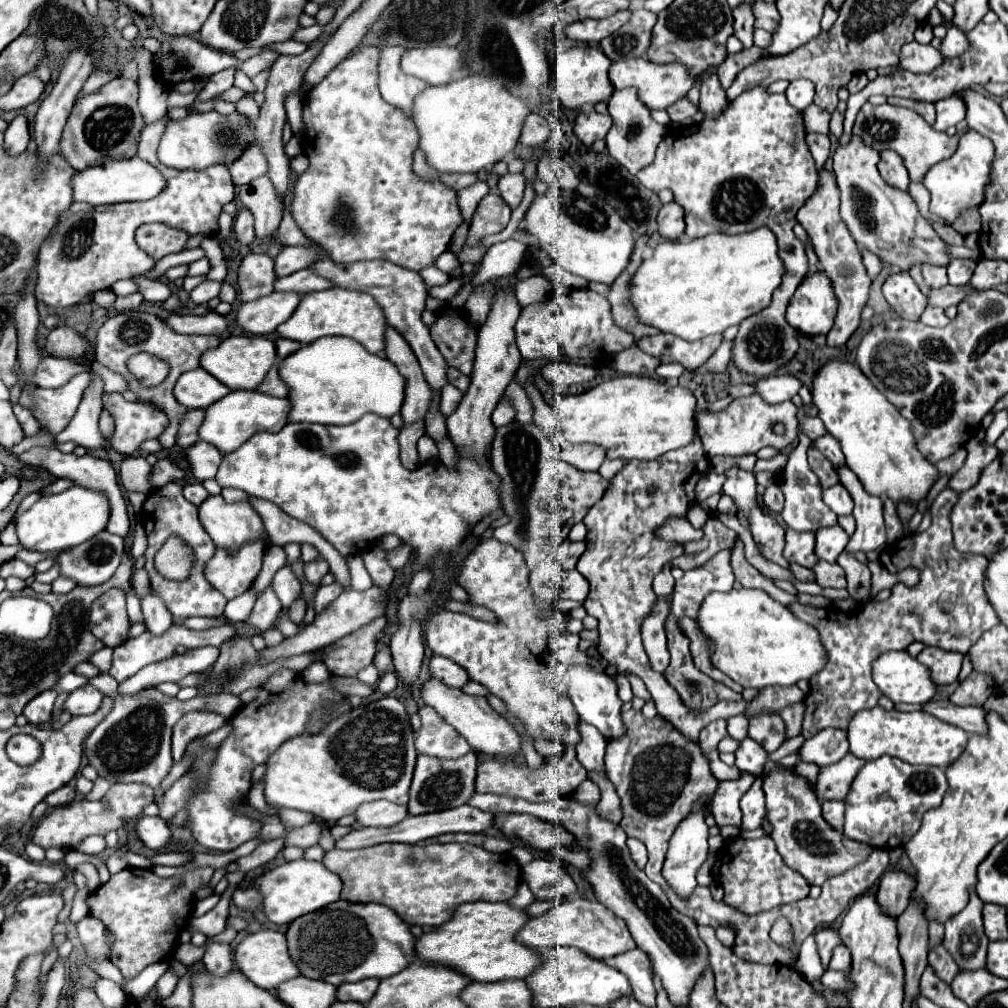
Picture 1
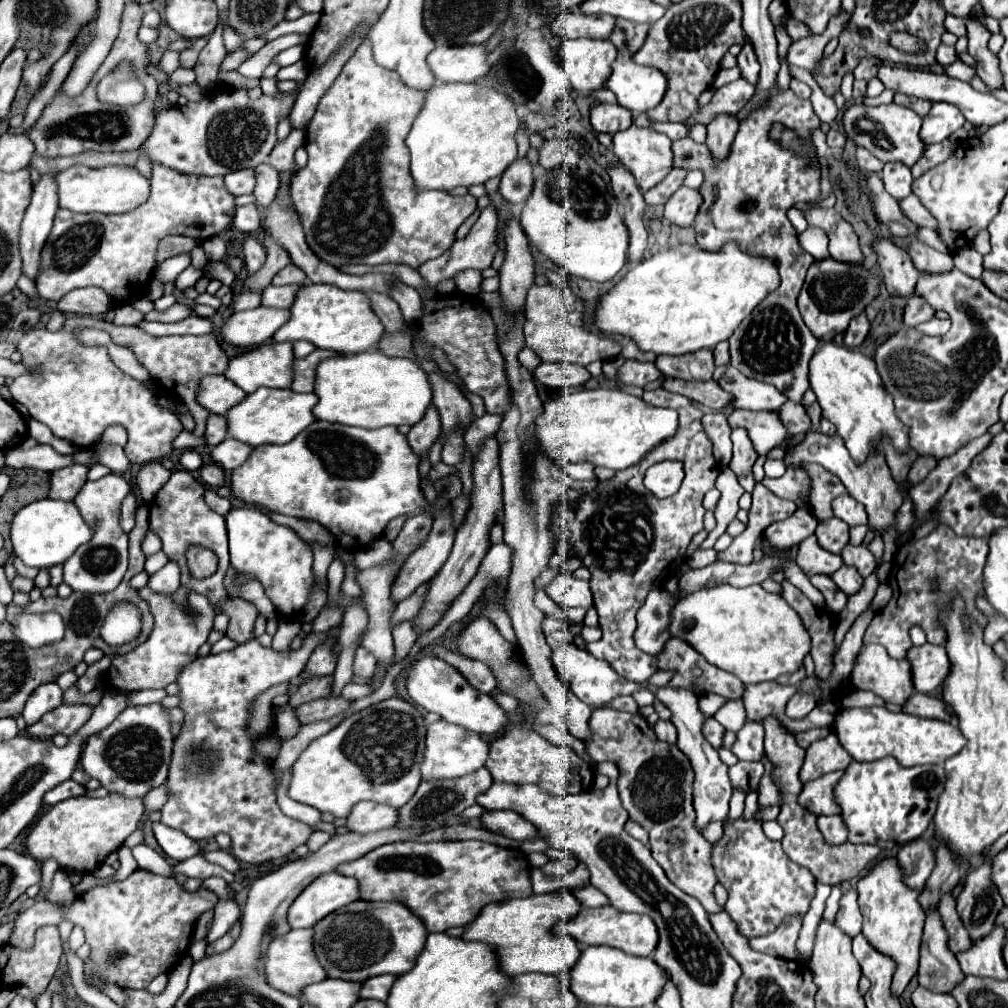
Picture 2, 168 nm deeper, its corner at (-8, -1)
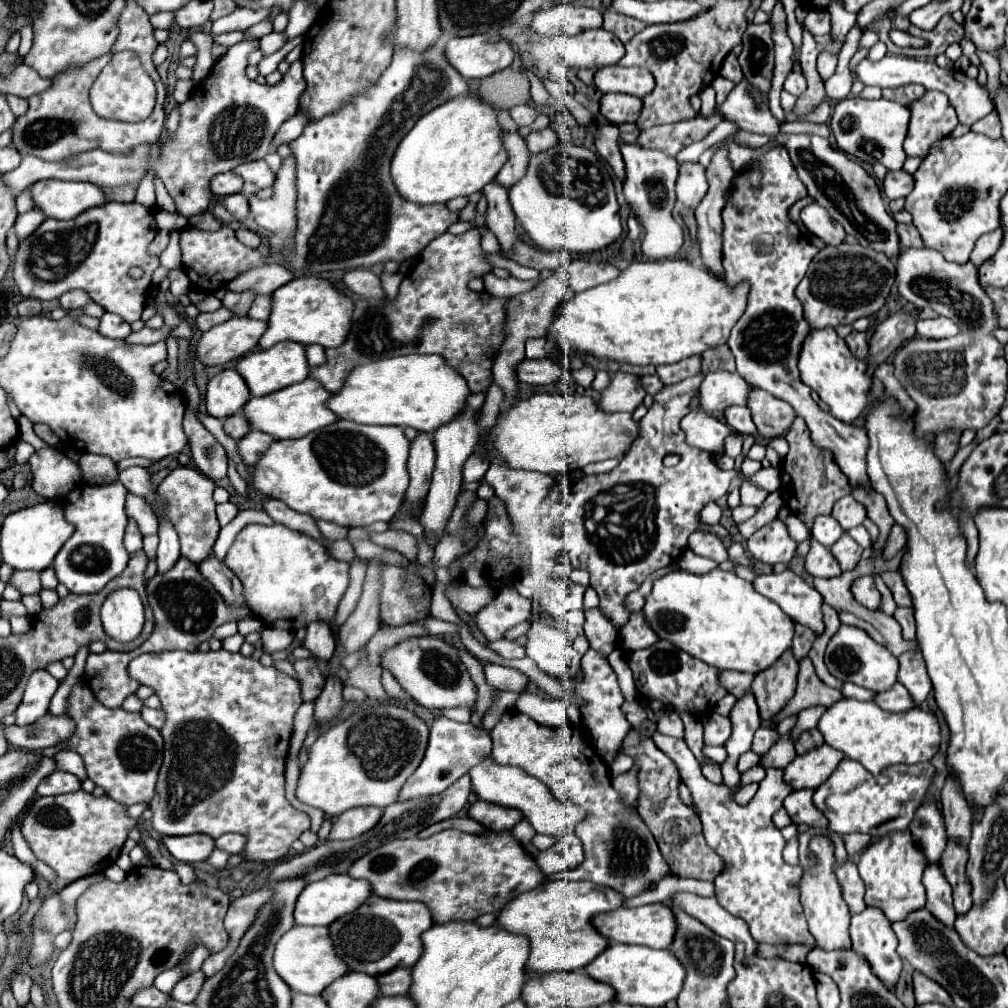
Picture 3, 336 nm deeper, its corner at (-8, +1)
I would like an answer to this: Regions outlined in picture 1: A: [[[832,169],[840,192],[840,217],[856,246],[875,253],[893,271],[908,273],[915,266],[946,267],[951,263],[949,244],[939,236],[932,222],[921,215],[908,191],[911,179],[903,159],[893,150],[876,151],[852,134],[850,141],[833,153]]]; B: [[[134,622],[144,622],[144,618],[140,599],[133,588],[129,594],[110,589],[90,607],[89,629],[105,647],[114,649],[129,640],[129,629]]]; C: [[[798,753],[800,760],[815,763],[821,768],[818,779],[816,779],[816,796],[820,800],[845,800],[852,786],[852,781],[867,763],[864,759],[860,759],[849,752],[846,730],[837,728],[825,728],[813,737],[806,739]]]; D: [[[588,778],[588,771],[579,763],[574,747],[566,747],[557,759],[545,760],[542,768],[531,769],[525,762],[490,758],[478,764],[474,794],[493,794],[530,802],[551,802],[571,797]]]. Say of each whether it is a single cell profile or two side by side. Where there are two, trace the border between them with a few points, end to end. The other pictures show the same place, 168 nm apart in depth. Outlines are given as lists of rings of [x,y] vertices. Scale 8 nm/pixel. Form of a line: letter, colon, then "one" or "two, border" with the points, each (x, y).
A: two, border (880, 152), (877, 163), (880, 176), (889, 185), (907, 190)
B: two, border (126, 594), (125, 610), (127, 617), (132, 622)
C: two, border (848, 752), (836, 762), (821, 768)
D: one

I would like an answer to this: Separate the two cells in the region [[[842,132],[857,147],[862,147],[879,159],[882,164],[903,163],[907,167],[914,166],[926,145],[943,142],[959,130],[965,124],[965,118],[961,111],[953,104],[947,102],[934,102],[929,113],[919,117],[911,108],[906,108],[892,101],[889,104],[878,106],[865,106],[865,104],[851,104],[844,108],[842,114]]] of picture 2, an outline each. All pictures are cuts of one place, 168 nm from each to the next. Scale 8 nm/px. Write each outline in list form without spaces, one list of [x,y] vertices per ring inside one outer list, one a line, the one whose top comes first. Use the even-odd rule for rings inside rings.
[[[892,101],[889,104],[879,104],[878,106],[865,106],[865,104],[851,104],[844,108],[842,114],[842,132],[849,140],[852,140],[857,147],[862,147],[879,159],[882,164],[903,163],[907,167],[914,166],[926,145],[919,138],[922,126],[922,117],[913,112],[911,108],[906,108]]]
[[[934,102],[929,113],[922,117],[919,138],[925,145],[943,142],[965,124],[961,111],[947,102]]]

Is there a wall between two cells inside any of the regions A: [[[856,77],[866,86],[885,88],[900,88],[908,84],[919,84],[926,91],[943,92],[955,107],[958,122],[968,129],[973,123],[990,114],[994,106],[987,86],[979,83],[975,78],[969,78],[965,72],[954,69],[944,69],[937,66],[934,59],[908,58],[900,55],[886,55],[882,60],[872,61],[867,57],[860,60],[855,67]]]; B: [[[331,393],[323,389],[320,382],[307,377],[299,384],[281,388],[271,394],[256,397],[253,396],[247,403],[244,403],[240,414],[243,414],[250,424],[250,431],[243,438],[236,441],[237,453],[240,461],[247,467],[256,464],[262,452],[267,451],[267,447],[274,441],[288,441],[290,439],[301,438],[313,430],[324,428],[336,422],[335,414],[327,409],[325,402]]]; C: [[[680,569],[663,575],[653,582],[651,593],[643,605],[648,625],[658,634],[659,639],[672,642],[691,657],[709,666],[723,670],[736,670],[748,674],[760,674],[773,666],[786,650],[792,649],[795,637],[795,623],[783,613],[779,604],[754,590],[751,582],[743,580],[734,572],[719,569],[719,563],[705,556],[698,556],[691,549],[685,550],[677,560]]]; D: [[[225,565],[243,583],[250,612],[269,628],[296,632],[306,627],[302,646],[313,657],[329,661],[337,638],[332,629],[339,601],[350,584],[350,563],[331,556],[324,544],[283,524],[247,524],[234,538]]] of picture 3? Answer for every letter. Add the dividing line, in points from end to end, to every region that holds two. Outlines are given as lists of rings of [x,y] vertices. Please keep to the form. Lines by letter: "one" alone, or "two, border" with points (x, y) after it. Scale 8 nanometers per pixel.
A: one
B: two, border (250, 429), (253, 428), (267, 433), (274, 440)
C: two, border (680, 569), (698, 574), (707, 573), (715, 568), (718, 569)
D: two, border (306, 627), (314, 620), (325, 620), (332, 627)

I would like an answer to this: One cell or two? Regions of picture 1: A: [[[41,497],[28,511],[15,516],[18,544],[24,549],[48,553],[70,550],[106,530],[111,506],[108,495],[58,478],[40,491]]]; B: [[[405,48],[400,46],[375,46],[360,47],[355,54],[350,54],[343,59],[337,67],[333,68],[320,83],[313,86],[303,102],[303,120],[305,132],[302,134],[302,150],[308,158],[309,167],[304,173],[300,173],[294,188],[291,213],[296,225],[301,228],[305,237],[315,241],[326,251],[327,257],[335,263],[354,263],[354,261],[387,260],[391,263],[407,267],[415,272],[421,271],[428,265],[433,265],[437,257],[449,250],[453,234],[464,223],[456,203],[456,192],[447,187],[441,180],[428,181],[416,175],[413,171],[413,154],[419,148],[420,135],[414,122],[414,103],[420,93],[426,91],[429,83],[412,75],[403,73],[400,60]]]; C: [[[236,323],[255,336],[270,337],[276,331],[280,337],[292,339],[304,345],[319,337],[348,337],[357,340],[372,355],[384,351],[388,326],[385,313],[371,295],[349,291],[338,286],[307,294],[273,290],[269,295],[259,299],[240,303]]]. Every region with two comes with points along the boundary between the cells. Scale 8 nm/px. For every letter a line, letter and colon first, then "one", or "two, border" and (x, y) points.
A: two, border (73, 484), (58, 493), (41, 496)
B: two, border (380, 48), (377, 69), (380, 95), (413, 120)
C: two, border (304, 294), (301, 301), (290, 314), (290, 317), (276, 330)

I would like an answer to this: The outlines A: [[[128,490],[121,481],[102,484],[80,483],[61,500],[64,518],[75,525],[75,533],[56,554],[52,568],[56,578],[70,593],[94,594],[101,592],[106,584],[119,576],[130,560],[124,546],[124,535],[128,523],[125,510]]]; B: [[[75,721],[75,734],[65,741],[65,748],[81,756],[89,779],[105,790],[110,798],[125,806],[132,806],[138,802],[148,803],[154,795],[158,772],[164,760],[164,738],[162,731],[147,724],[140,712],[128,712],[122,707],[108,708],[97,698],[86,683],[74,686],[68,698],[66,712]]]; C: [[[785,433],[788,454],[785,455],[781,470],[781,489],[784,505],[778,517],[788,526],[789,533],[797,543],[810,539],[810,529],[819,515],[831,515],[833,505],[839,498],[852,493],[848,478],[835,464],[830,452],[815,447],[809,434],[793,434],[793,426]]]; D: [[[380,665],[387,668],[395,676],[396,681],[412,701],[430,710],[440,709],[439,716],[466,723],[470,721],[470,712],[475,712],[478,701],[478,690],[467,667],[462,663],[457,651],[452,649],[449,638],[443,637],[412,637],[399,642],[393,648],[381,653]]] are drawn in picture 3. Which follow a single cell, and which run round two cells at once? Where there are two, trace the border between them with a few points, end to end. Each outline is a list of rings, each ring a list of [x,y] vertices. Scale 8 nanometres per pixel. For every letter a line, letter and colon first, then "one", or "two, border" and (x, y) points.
A: one
B: one
C: two, border (784, 505), (797, 516), (809, 529)
D: two, border (440, 709), (464, 707), (470, 711)

